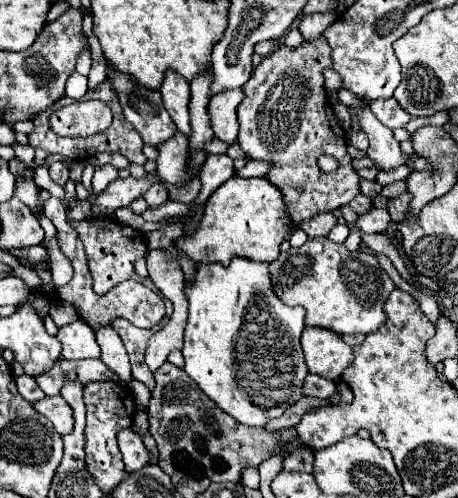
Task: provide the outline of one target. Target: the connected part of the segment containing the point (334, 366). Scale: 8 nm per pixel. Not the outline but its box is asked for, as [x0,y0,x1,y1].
[302,328,354,380]

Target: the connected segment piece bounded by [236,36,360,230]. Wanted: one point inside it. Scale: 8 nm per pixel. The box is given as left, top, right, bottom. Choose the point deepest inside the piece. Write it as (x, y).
(286, 119)

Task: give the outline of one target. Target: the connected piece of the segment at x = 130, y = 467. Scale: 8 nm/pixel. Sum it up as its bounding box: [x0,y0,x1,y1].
[118,430,150,472]

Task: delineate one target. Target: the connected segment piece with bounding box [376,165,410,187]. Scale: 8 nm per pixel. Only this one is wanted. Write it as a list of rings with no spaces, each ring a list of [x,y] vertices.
[[[405,165],[389,171],[379,170],[376,177],[376,182],[382,185],[382,187],[385,187],[396,181],[405,179],[409,174],[410,169]]]

